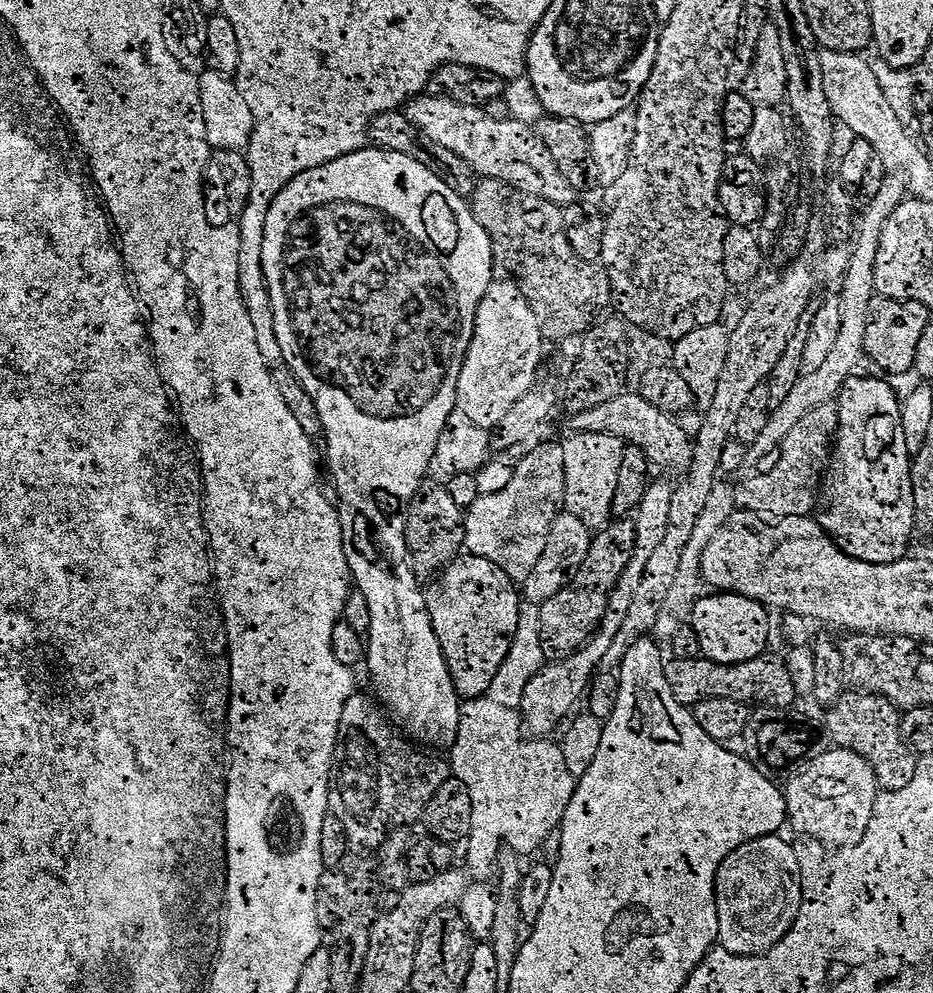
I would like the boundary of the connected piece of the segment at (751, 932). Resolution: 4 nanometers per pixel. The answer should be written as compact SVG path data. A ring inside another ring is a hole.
M783 835L763 836L757 840L746 842L742 846L738 846L738 850L731 852L722 862L722 866L716 875L716 904L720 907L718 914L718 926L720 927L720 938L718 941L719 947L725 948L728 952L738 953L744 956L766 956L774 946L778 946L778 942L782 942L782 938L786 938L786 934L794 926L794 922L800 913L800 903L804 897L804 873L800 859L796 857L796 848L793 845L788 845L783 840ZM780 868L784 868L784 884L776 884L776 875L779 874Z

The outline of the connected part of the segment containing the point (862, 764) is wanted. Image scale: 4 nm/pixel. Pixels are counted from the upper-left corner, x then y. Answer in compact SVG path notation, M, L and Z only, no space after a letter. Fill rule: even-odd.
M833 747L833 752L821 751L807 762L801 763L794 774L787 777L788 788L783 789L788 802L788 820L808 838L818 838L825 846L851 846L860 844L866 830L872 825L872 816L876 812L876 798L882 789L876 781L876 769L870 761L853 752L850 748Z

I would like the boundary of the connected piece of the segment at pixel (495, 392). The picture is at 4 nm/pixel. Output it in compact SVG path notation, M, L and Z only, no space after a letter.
M511 278L497 279L488 289L486 294L480 297L476 325L472 331L472 341L468 352L464 355L462 374L458 378L458 394L456 406L465 413L471 421L476 422L478 427L487 430L495 430L502 418L517 411L516 403L529 395L531 382L533 381L533 368L536 361L546 355L546 337L541 328L530 302L515 280Z

